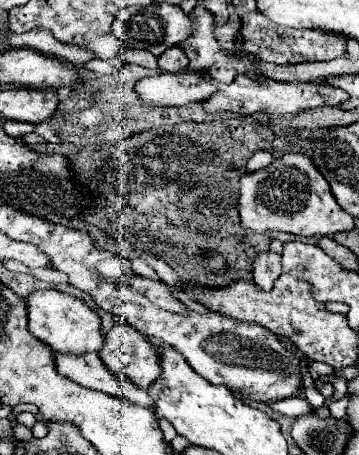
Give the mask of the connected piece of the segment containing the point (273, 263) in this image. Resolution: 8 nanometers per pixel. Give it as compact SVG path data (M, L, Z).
M266 252L266 254L260 254L254 262L254 284L258 288L262 288L264 292L268 292L272 288L272 284L276 282L276 278L280 276L282 272L282 264L280 264L280 256L278 254L272 254L272 252Z

